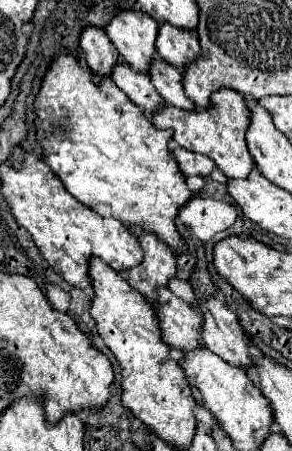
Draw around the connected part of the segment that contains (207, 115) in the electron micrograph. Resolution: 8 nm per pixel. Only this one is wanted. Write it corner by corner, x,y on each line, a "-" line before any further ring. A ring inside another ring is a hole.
222,88
214,92
210,100
212,104
208,108
196,112
182,112
180,108
164,106
158,116
152,116
152,124
156,124
156,128
160,130
170,128
174,132
174,140
182,148
212,158
230,180
246,180
248,174
254,170
254,158
250,156
246,146
246,130
250,126
250,108
246,104
246,98
234,90

